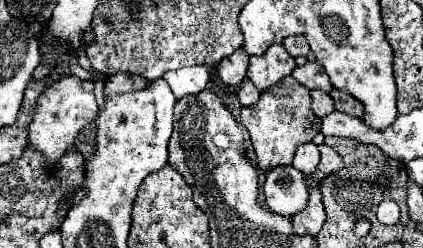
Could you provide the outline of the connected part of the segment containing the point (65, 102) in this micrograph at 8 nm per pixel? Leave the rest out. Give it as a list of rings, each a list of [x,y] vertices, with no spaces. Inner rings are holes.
[[[65,76],[59,82],[51,84],[45,94],[39,98],[33,122],[29,126],[29,144],[33,144],[39,152],[43,152],[51,162],[57,162],[71,146],[75,136],[95,120],[97,102],[93,92],[81,90],[81,80],[77,76]]]

